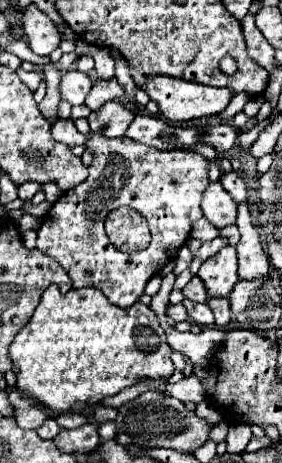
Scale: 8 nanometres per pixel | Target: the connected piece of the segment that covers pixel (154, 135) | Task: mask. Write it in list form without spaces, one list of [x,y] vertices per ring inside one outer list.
[[[136,114],[124,136],[160,150],[172,150],[172,148],[176,150],[178,146],[196,144],[202,138],[200,128],[174,126],[150,114]]]

